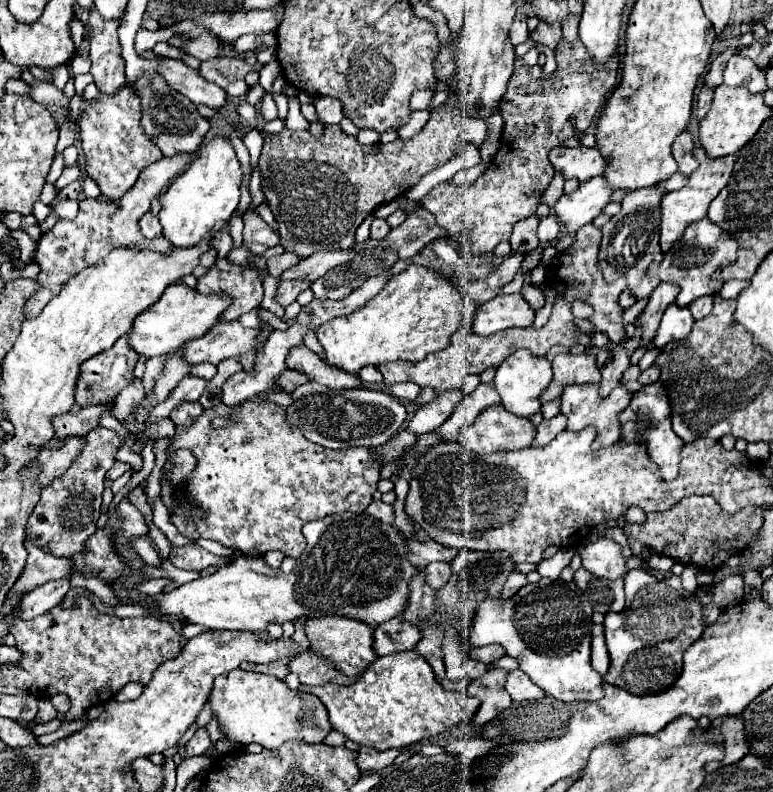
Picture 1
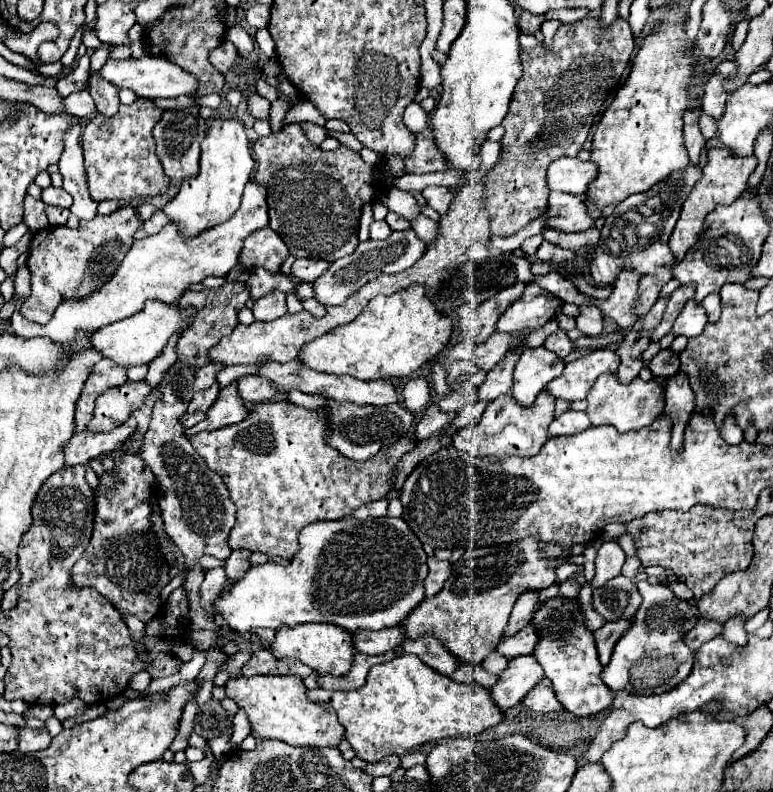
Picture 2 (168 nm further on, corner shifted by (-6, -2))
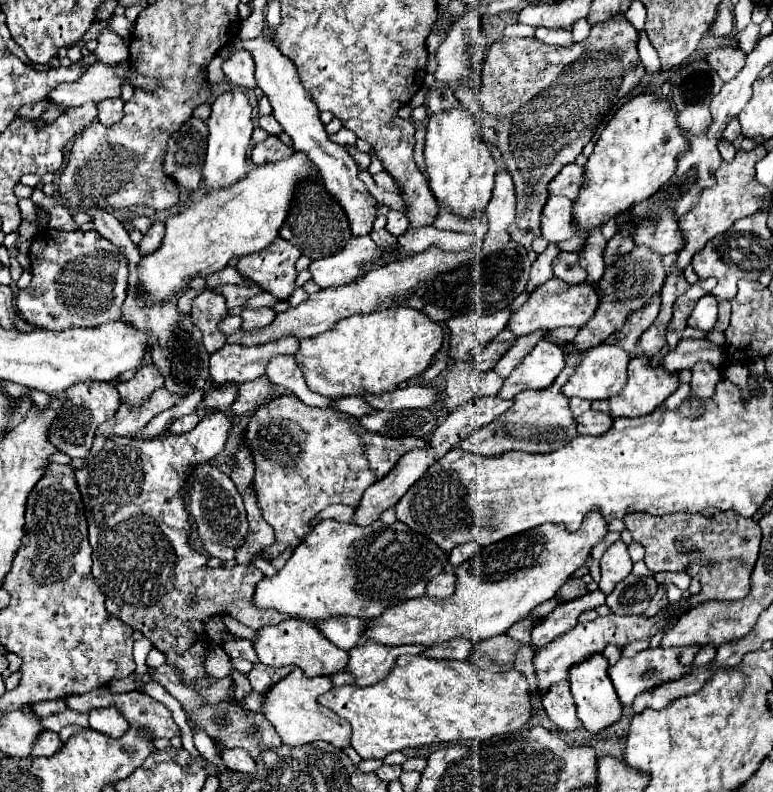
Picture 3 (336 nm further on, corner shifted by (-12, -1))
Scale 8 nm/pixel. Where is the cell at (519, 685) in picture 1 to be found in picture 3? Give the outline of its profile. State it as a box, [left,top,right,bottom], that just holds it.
[543,681,581,731]

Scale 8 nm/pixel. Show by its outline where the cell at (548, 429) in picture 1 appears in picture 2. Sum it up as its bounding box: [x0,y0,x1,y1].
[549,412,591,436]

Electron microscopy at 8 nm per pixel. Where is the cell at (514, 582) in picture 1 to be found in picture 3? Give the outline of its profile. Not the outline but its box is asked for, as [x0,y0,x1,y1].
[515,645,537,695]

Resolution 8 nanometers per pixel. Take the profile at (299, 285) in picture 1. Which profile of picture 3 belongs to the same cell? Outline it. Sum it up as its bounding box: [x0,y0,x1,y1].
[241,307,275,329]

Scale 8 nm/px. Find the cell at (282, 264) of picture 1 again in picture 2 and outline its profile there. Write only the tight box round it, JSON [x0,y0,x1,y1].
[291,258,331,284]

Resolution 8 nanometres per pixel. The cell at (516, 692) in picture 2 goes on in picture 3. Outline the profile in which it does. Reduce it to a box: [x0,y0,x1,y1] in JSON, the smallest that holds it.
[535,609,681,697]

